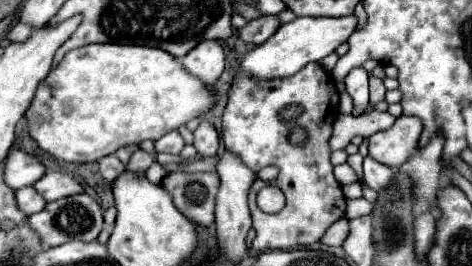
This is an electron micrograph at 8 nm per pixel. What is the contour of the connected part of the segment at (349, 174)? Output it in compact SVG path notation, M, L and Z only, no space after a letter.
M347 163L334 167L333 172L334 172L335 178L342 186L345 186L345 185L351 184L352 182L357 181L357 176L355 172Z

